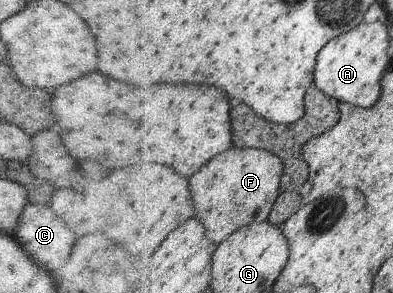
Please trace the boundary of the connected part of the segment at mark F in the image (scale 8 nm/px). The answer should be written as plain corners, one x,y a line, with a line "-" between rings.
235,148
215,158
192,177
197,218
207,226
217,246
243,227
270,219
281,196
282,175
284,161
279,155
262,148

